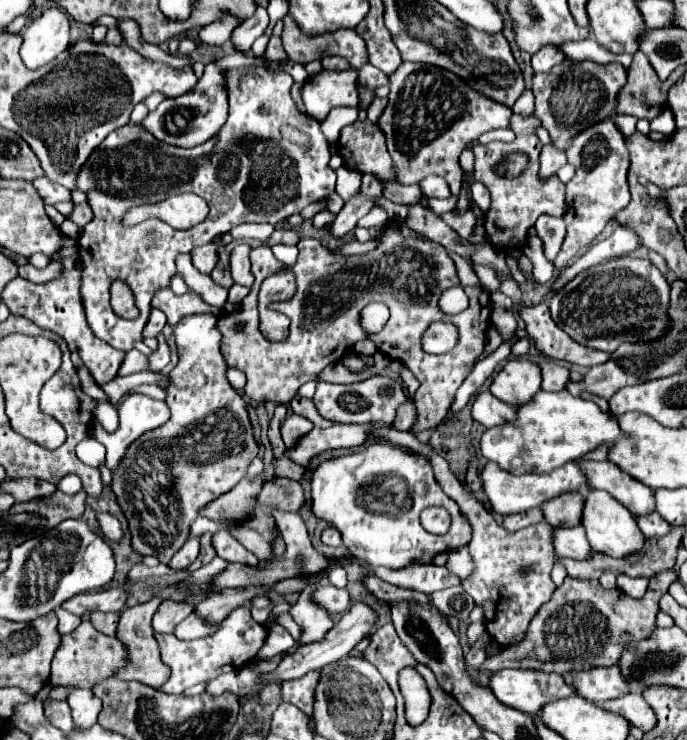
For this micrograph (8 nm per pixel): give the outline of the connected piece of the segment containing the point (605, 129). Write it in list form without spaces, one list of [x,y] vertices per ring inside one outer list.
[[[614,117],[604,119],[602,123],[594,123],[572,137],[570,147],[566,149],[568,163],[578,167],[576,177],[566,185],[566,239],[556,257],[556,267],[566,267],[584,247],[592,243],[592,239],[610,223],[614,213],[624,209],[630,203],[626,171],[628,171],[628,149],[624,145],[624,135],[614,123]]]

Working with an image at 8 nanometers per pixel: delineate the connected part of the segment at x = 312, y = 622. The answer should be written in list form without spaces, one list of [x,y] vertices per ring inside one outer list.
[[[310,587],[304,591],[304,595],[300,595],[298,603],[292,605],[290,609],[290,615],[292,619],[300,625],[302,633],[300,633],[300,639],[296,641],[296,645],[284,652],[283,655],[292,653],[302,647],[302,645],[308,645],[308,643],[314,643],[320,641],[326,633],[334,626],[330,615],[318,607],[314,607],[314,601],[310,601],[310,595],[314,593],[316,587]]]

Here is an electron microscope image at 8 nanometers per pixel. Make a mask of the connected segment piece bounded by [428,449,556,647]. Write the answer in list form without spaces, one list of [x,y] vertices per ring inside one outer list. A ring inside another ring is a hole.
[[[430,449],[428,459],[432,461],[436,481],[440,483],[444,493],[458,503],[462,515],[472,527],[472,541],[468,543],[468,547],[476,563],[476,569],[466,581],[462,581],[462,587],[466,589],[466,593],[470,593],[476,605],[484,609],[486,629],[494,637],[494,641],[498,641],[504,647],[514,645],[524,637],[524,631],[530,619],[534,617],[534,613],[540,609],[540,605],[550,601],[556,589],[556,585],[550,579],[550,571],[554,565],[554,553],[550,545],[552,527],[544,525],[542,521],[538,525],[530,525],[516,533],[508,533],[502,525],[494,521],[492,513],[488,513],[476,501],[476,497],[468,491],[468,487],[460,485],[456,475],[450,471],[448,463],[438,453]],[[526,565],[534,565],[534,571],[522,573],[520,569]]]

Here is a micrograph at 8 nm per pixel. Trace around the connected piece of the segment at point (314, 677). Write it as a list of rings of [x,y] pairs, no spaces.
[[[306,673],[300,679],[292,679],[292,681],[284,681],[280,685],[282,689],[282,700],[289,702],[304,711],[308,717],[312,717],[312,695],[314,695],[314,685],[318,681],[318,673]]]

